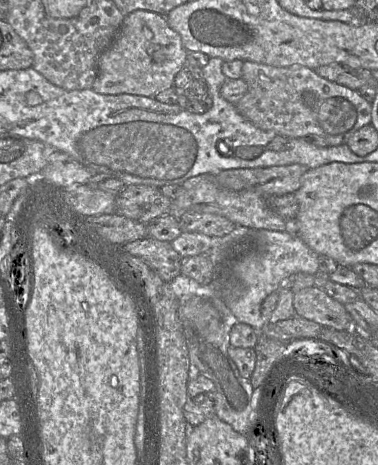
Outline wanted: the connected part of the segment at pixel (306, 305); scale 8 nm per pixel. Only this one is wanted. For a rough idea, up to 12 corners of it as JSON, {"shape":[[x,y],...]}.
{"shape":[[316,286],[294,293],[296,315],[338,331],[352,328],[345,305]]}

